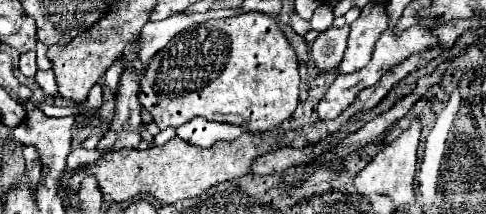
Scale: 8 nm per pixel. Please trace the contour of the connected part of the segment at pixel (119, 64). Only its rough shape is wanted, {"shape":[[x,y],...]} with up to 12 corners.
{"shape":[[124,57],[111,65],[103,77],[115,98]]}

